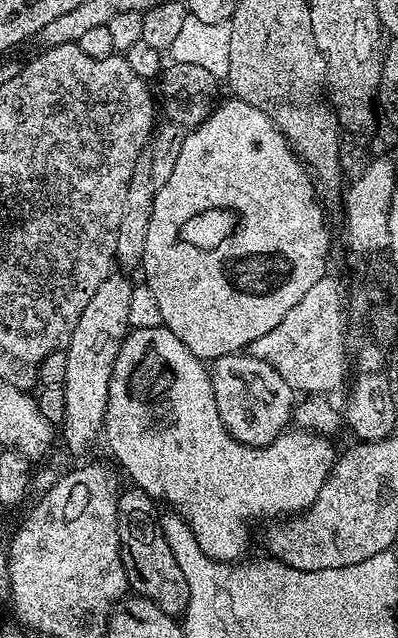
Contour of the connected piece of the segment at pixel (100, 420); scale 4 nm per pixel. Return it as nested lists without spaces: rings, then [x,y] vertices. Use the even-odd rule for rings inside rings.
[[[111,273],[109,278],[96,288],[96,296],[88,300],[84,313],[72,332],[72,340],[68,340],[65,352],[68,365],[65,369],[64,410],[66,420],[60,430],[60,438],[72,453],[78,454],[86,450],[94,441],[99,441],[106,424],[108,408],[108,384],[112,380],[112,368],[116,364],[116,356],[120,356],[120,348],[132,327],[128,320],[128,307],[135,288],[121,273]]]

